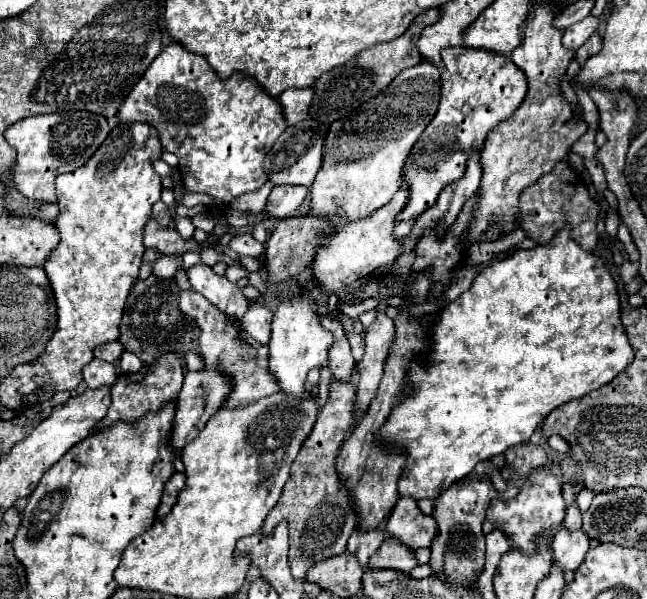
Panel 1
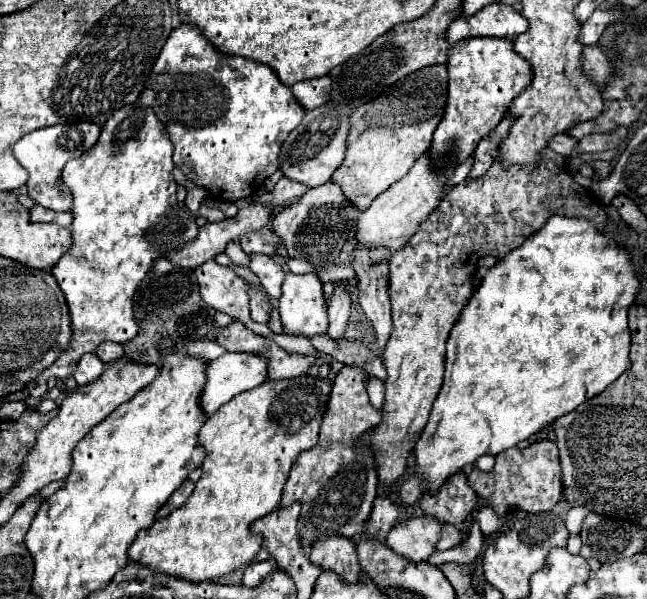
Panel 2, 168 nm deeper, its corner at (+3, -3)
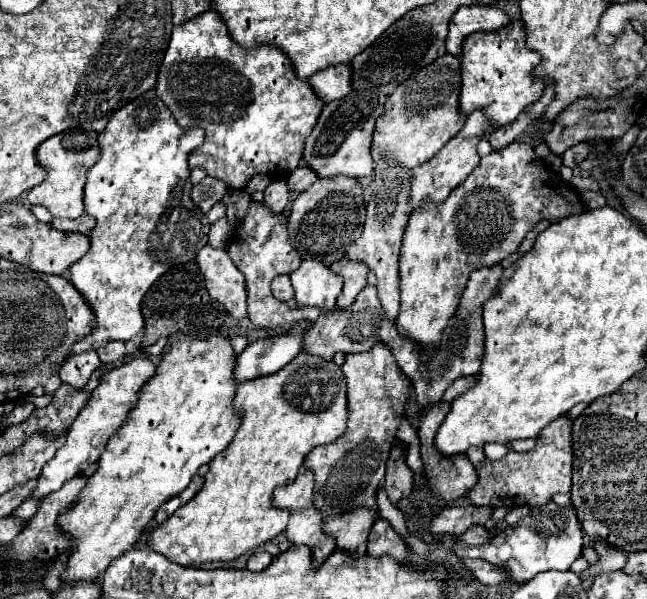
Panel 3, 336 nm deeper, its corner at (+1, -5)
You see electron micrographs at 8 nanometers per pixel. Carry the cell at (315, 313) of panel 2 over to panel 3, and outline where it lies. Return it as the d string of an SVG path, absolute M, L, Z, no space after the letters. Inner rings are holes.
M305 259L297 271L289 275L297 307L319 307L331 311L337 303L343 279L319 261Z

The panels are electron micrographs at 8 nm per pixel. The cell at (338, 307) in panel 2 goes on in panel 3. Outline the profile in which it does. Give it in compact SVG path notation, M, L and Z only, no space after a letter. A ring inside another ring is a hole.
M341 259L341 261L333 263L331 269L335 269L335 273L339 277L343 277L343 291L341 291L339 299L337 299L337 307L343 311L355 301L359 291L367 285L365 279L367 279L369 269L365 265L361 265L361 263L349 261L349 259Z

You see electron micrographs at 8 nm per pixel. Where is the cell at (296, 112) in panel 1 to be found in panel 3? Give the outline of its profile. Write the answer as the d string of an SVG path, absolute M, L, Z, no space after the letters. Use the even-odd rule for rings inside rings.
M349 65L327 67L325 71L311 75L307 81L323 103L331 103L343 99L351 91L351 69Z

